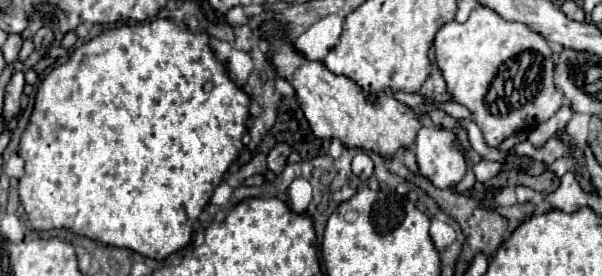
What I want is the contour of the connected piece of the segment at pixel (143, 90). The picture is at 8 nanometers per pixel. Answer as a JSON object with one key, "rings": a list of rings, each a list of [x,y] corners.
{"rings":[[[167,18],[139,22],[133,26],[119,26],[81,44],[65,64],[53,68],[39,84],[29,126],[21,136],[19,156],[25,160],[25,174],[19,180],[19,200],[27,214],[29,226],[35,232],[67,228],[73,234],[103,242],[105,246],[129,248],[153,260],[167,258],[169,254],[185,248],[191,242],[193,222],[199,218],[213,190],[223,180],[223,174],[227,172],[229,164],[237,158],[243,146],[241,138],[245,132],[249,104],[249,94],[229,80],[225,64],[219,62],[215,54],[209,50],[207,34],[193,34],[191,30],[181,30]]]}

